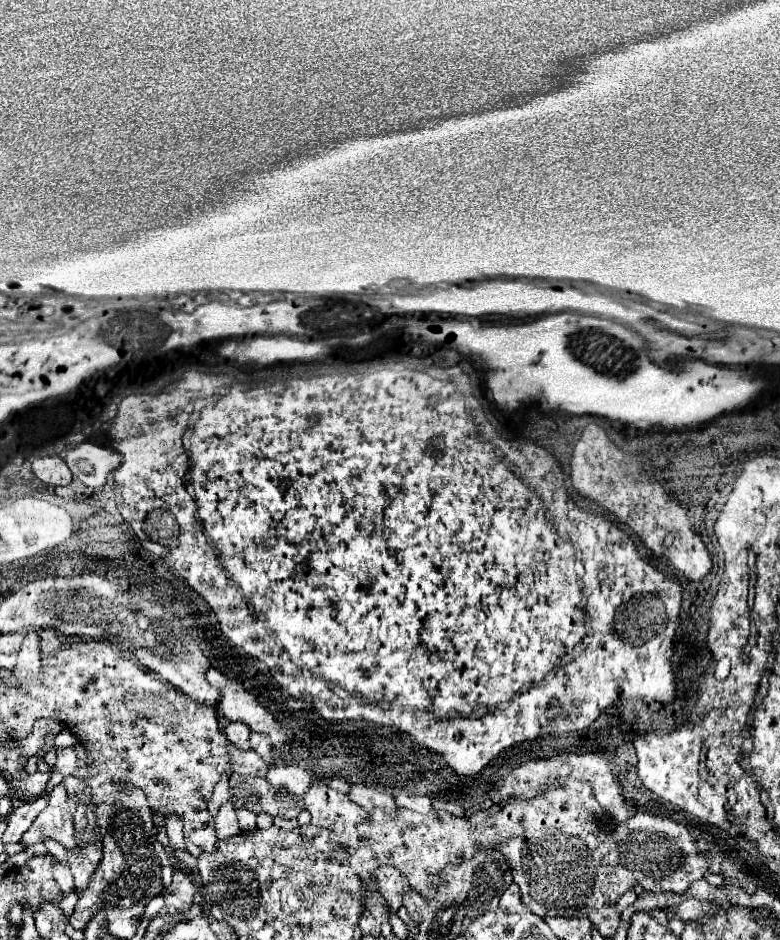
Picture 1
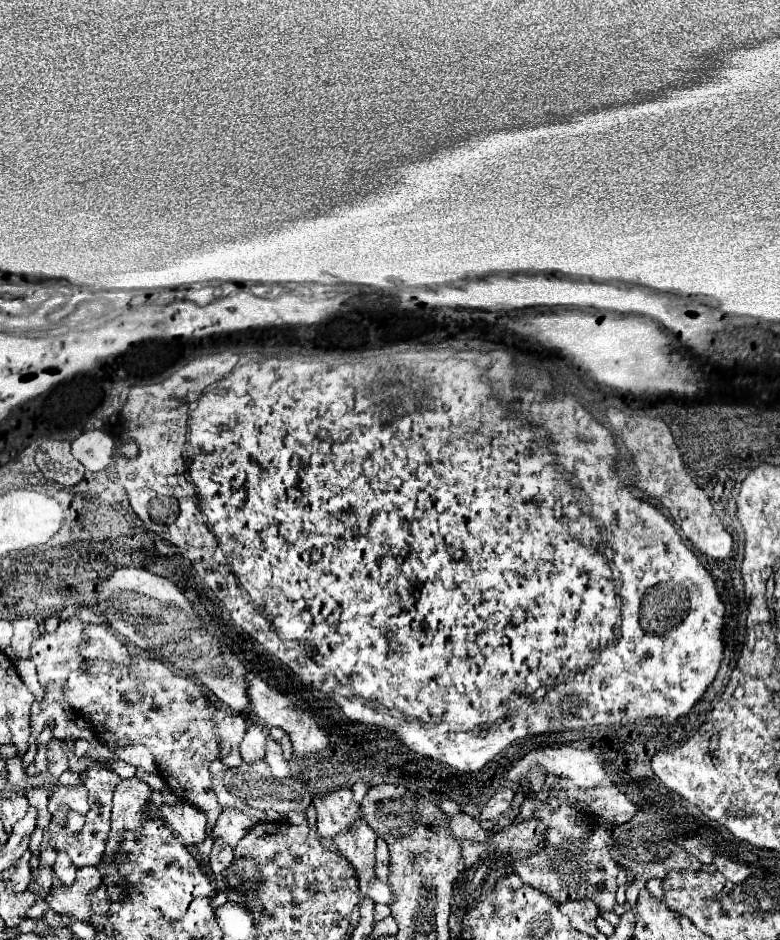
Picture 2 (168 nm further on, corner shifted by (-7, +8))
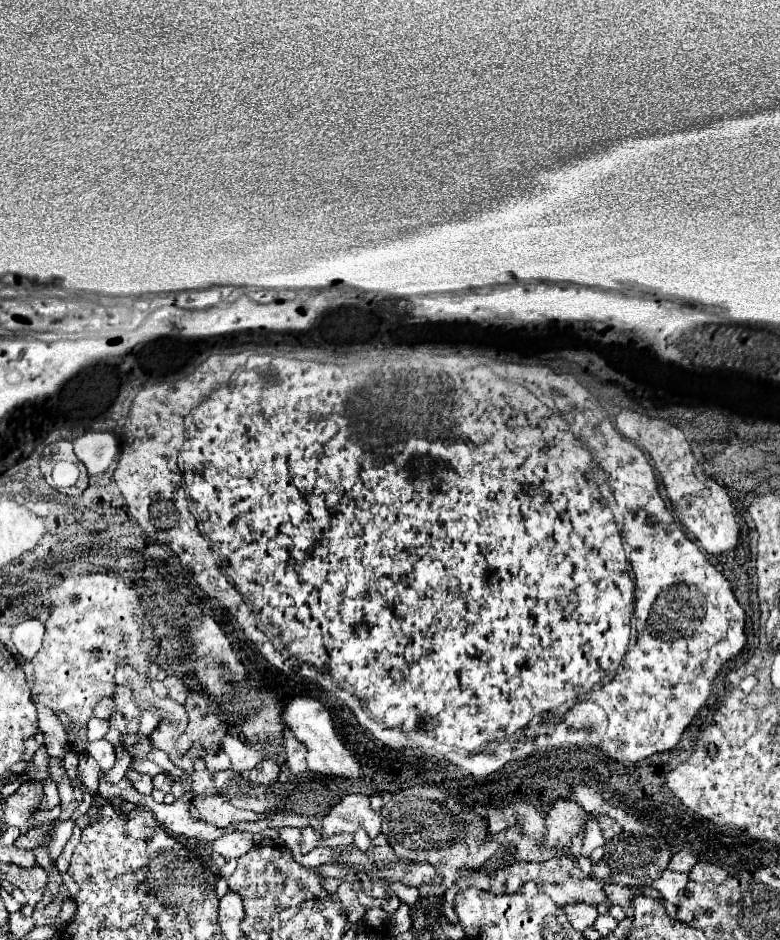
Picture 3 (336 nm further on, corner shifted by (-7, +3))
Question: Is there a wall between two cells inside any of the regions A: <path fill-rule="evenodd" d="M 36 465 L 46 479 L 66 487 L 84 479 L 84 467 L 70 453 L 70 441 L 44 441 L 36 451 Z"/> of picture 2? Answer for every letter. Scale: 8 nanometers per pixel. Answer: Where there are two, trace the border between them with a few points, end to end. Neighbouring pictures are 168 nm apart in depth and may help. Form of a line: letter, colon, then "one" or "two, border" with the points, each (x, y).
A: one

